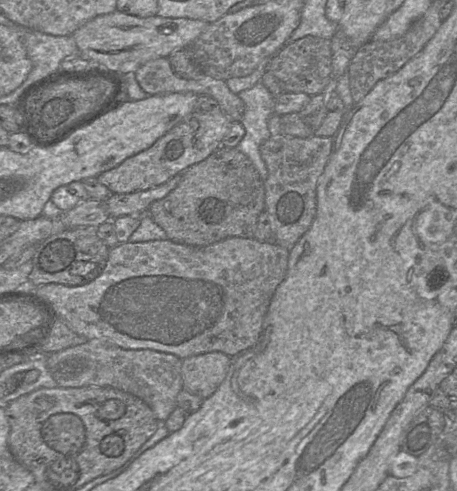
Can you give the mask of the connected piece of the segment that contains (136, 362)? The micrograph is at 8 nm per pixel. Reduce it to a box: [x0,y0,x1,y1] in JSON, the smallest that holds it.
[47,340,183,421]

